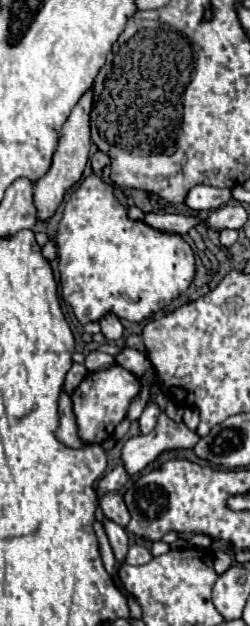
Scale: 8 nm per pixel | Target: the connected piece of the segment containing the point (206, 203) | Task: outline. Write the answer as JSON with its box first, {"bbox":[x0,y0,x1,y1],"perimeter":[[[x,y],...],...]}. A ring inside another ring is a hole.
{"bbox":[186,185,232,209],"perimeter":[[[196,185],[188,197],[186,197],[186,205],[190,209],[218,209],[222,205],[226,205],[228,201],[232,201],[232,191],[228,187],[210,187],[210,185]]]}

